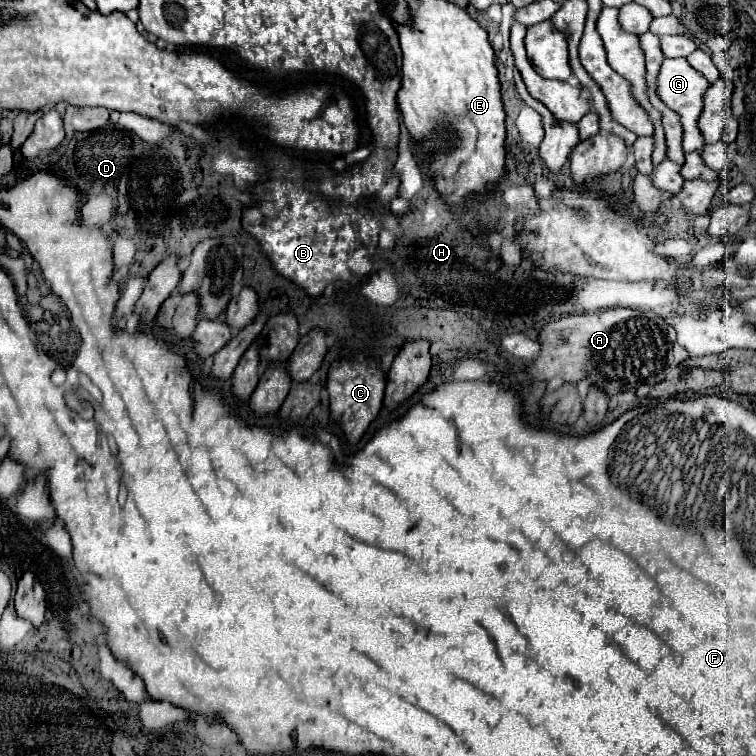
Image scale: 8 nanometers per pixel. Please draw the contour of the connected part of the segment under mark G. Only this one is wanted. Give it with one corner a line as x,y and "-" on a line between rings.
664,58
660,72
656,76
656,94
670,110
674,110
680,116
680,124
684,130
684,138
682,138
684,152
700,150
700,146
704,146
704,138
698,130
698,116
702,112
702,100
704,100
704,92
708,86
710,86
708,80
704,80
704,76
700,72
696,72
686,62
686,58

